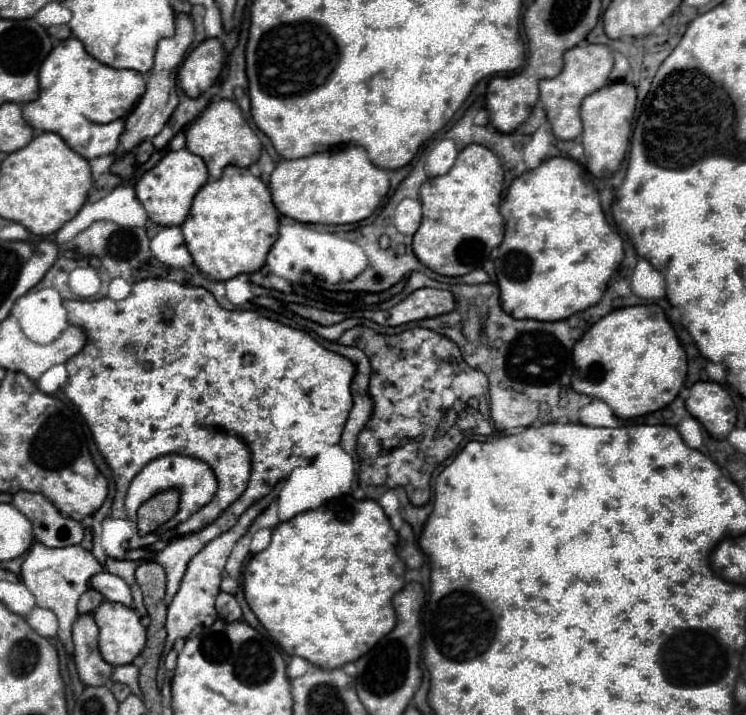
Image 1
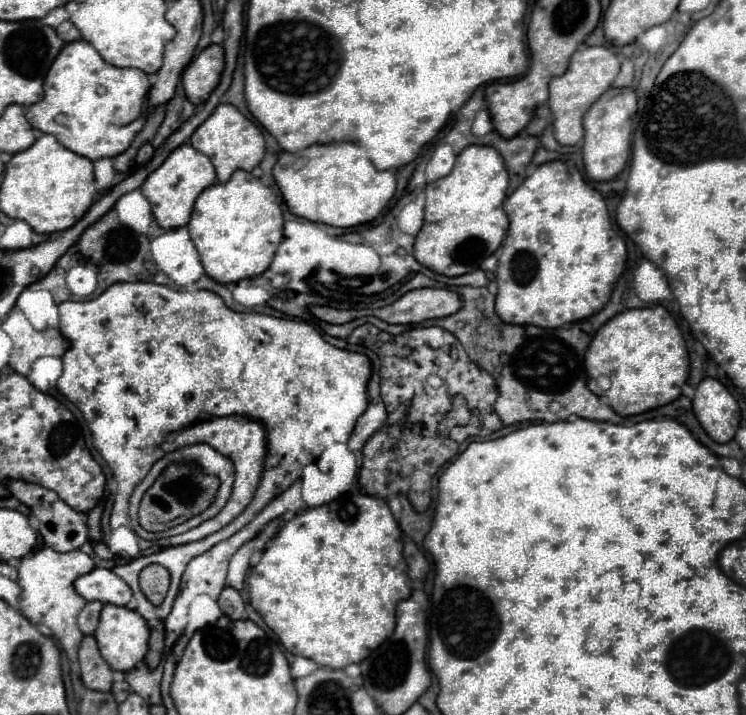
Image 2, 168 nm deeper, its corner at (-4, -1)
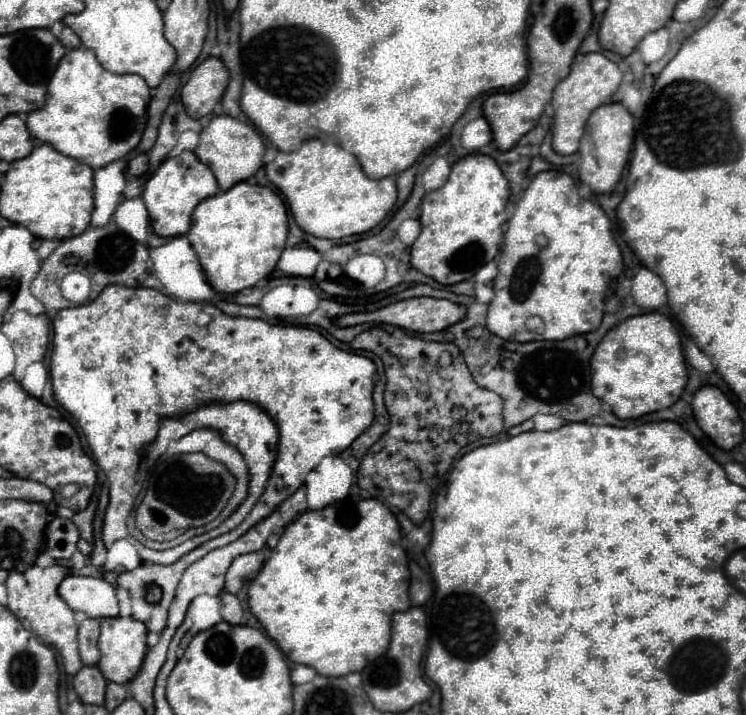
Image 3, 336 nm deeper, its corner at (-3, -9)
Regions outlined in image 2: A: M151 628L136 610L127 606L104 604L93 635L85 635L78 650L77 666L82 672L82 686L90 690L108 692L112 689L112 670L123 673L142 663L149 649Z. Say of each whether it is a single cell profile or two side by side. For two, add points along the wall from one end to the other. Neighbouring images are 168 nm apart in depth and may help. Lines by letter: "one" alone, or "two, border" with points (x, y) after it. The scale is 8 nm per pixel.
A: two, border (93, 634), (99, 653), (111, 670)

